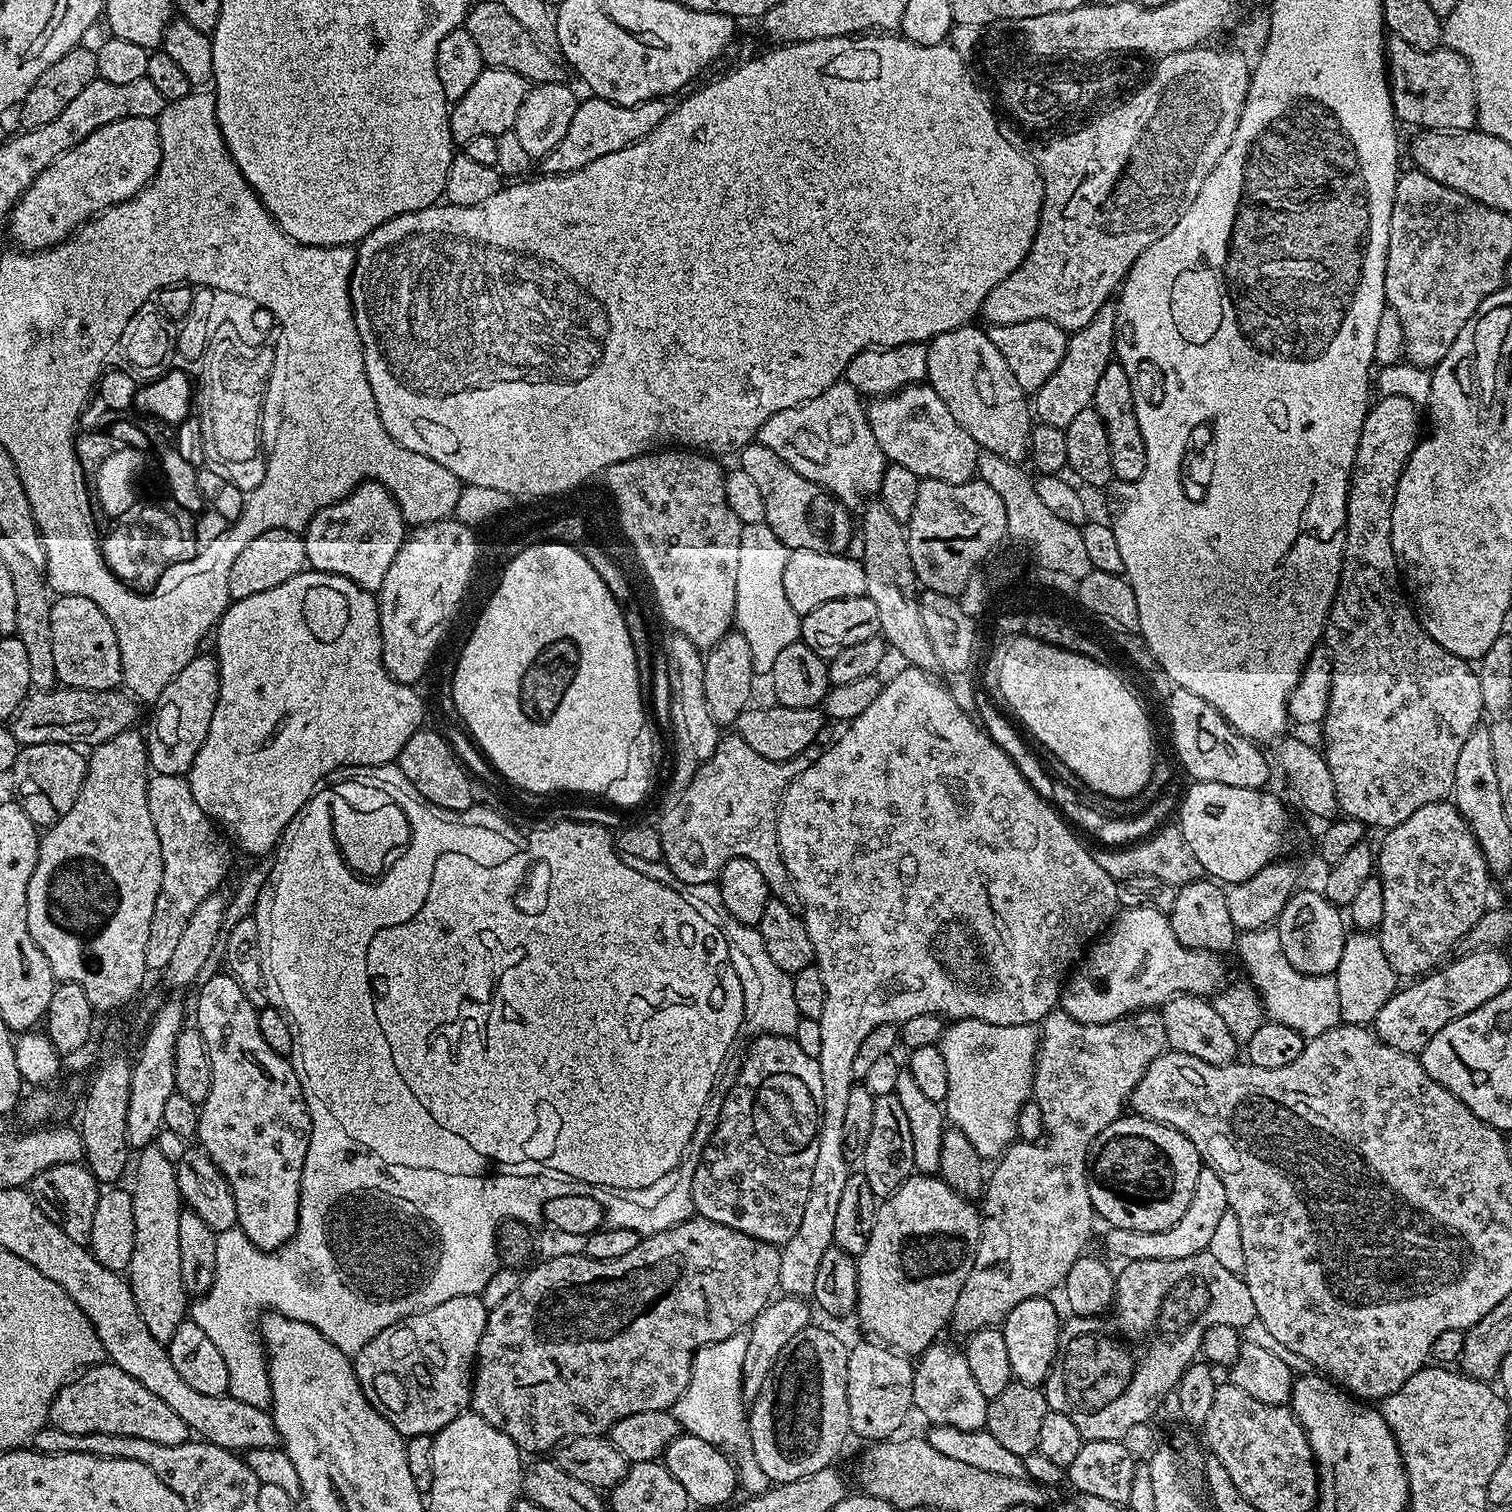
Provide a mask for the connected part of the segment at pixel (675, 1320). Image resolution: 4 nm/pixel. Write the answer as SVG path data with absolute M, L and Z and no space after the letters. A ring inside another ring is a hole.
M694 1215L680 1225L641 1239L639 1246L613 1260L595 1260L583 1254L552 1256L549 1260L533 1263L513 1288L509 1287L500 1301L491 1305L486 1330L476 1351L474 1379L472 1381L471 1411L476 1412L490 1426L502 1430L520 1447L521 1453L548 1454L560 1448L565 1441L578 1436L604 1436L622 1418L642 1414L646 1410L668 1410L686 1390L692 1373L692 1357L699 1348L722 1342L743 1333L766 1305L777 1295L780 1279L780 1248L767 1244L750 1234L742 1234L722 1222L710 1222Z

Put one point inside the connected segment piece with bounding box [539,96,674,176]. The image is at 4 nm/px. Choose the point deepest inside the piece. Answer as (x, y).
(599, 127)

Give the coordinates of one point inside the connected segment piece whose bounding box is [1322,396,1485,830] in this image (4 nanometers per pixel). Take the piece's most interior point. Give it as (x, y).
(1401, 707)

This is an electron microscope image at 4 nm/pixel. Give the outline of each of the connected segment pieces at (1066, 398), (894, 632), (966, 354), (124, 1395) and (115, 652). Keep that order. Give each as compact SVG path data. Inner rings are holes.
M1109 302L1103 304L1090 318L1086 326L1071 333L1066 346L1066 354L1062 362L1058 362L1058 370L1042 382L1042 386L1034 394L1034 412L1039 423L1049 424L1064 429L1066 425L1082 410L1092 407L1094 390L1098 386L1098 378L1102 378L1102 370L1113 363L1116 347L1116 306Z
M872 502L864 512L864 517L859 517L858 532L864 535L864 556L862 563L866 570L866 595L874 606L878 606L878 622L880 623L879 635L883 636L889 645L892 644L900 651L900 656L911 667L920 668L924 672L931 673L937 667L934 656L934 646L930 646L930 638L926 638L926 626L922 626L922 610L920 609L920 597L918 595L918 581L916 571L910 558L910 546L905 525L890 514L886 506L879 502Z
M971 324L956 327L954 330L946 331L945 334L940 334L929 341L927 345L927 383L935 390L942 402L945 402L946 406L949 407L954 420L974 438L977 447L996 452L1010 461L1020 462L1029 453L1032 406L1027 393L1024 393L1018 380L1011 373L1006 358L1003 358L998 348L994 346L994 342L991 342L987 331L982 328L980 330L977 326Z
M111 1362L93 1364L63 1384L48 1411L48 1424L58 1430L66 1430L66 1434L126 1434L130 1438L162 1442L162 1446L178 1446L190 1439L186 1422L182 1422L182 1418L178 1418L178 1414L174 1414L174 1410L162 1402L162 1398L150 1394L150 1390L146 1390L138 1378L130 1378L126 1370Z
M56 596L50 610L50 642L54 650L54 666L57 681L63 687L78 690L110 692L122 684L122 666L118 638L110 618L81 596Z

